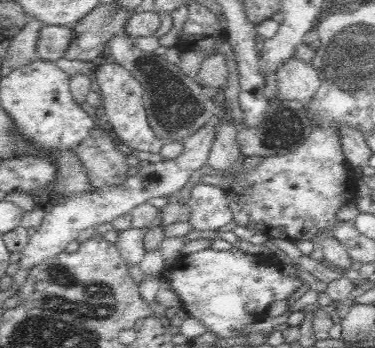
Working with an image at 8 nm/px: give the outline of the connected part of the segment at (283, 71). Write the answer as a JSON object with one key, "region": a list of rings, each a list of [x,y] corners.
{"region":[[[297,57],[287,59],[275,73],[280,101],[301,102],[310,106],[313,96],[319,90],[320,78],[312,63],[301,61]]]}

